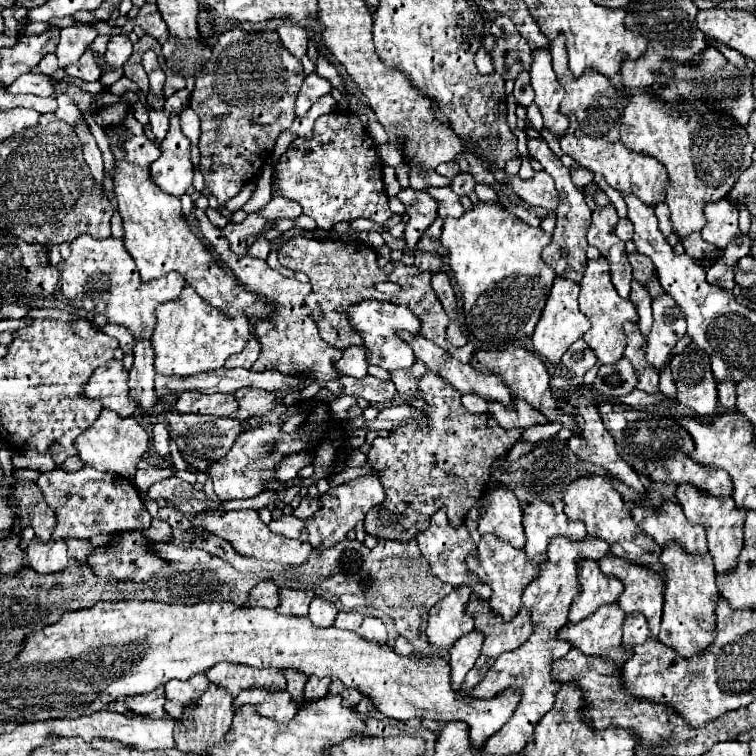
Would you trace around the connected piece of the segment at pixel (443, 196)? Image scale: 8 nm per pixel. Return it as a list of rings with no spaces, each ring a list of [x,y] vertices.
[[[429,187],[427,193],[437,199],[441,219],[459,219],[465,213],[459,203],[459,195],[455,195],[449,187]]]

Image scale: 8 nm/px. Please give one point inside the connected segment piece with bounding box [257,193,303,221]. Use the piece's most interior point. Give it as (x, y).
(278, 207)

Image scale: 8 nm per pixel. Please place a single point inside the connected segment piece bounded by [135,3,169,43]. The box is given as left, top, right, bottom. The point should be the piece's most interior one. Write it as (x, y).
(148, 18)

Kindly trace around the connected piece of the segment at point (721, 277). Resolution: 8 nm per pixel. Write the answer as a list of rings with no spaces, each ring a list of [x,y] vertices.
[[[741,235],[741,245],[731,245],[723,251],[723,255],[706,270],[707,282],[711,285],[719,285],[719,287],[725,287],[725,289],[733,289],[735,287],[735,277],[733,277],[733,265],[739,257],[745,257],[749,255],[749,237],[747,235]]]

